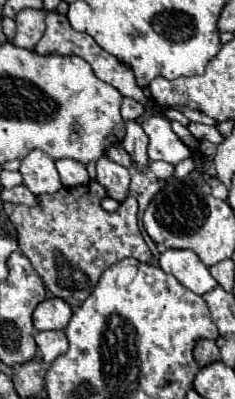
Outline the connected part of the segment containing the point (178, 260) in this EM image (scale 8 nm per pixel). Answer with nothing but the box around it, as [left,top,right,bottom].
[159,250,217,294]

